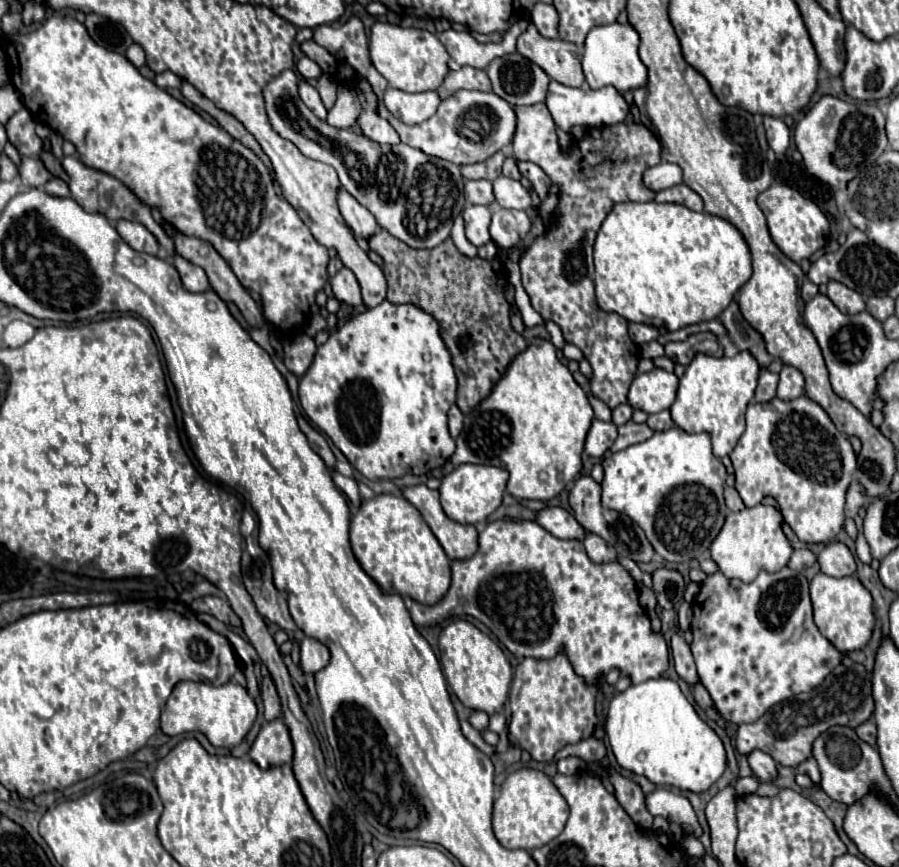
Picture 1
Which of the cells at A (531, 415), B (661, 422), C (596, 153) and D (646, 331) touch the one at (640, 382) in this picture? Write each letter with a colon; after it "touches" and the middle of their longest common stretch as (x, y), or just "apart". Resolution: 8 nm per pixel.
A: apart
B: touches (658, 411)
C: touches (629, 387)
D: apart

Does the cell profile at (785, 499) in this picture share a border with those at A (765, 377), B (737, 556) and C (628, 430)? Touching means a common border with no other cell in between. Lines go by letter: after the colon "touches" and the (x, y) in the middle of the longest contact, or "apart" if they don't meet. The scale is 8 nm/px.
A: touches (763, 401)
B: touches (753, 505)
C: apart

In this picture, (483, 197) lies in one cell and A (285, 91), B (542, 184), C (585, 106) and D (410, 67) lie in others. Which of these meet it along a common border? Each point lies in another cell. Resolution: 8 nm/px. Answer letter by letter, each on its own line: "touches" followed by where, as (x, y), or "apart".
A: touches (465, 195)
B: apart
C: apart
D: apart

